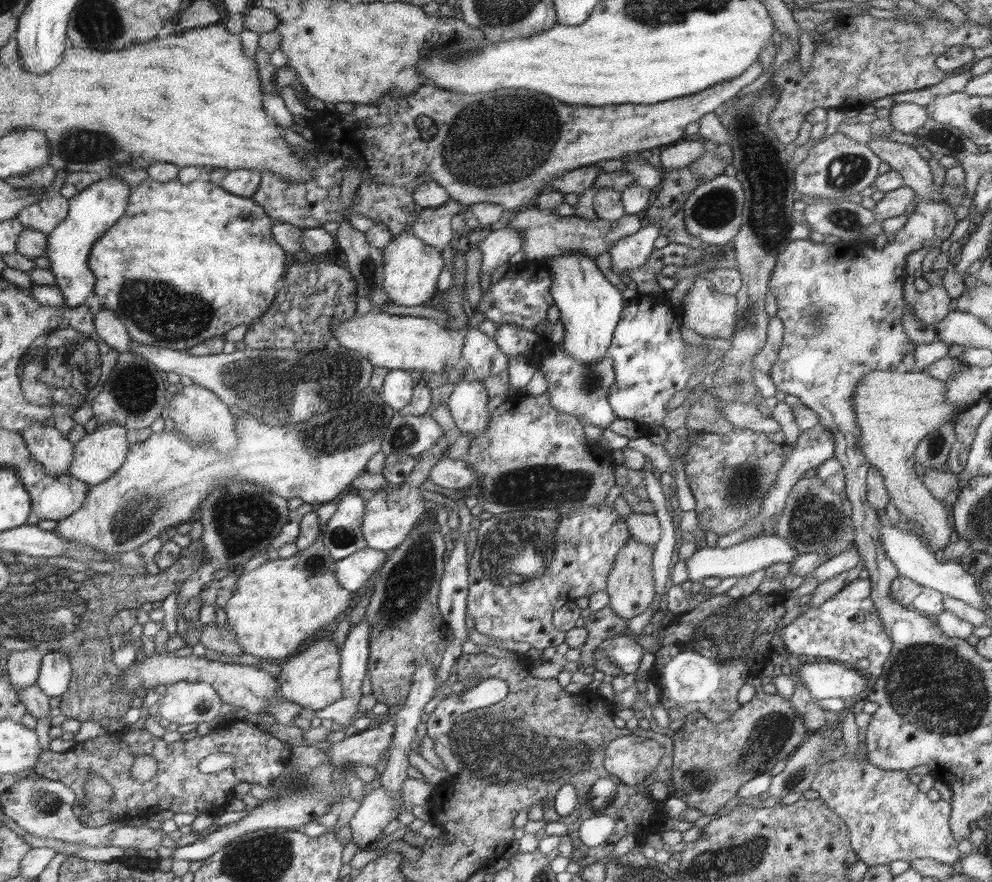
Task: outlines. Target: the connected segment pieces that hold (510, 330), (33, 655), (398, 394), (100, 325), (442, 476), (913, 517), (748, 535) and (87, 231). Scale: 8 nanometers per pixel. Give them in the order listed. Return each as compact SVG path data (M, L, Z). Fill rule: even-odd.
M517 324L497 325L497 327L493 340L503 354L510 358L527 356L535 344L540 341L538 333Z
M36 647L13 651L7 660L5 672L10 675L11 682L18 688L36 685L43 652Z
M390 370L380 388L384 402L399 412L412 400L414 380L410 372L405 370Z
M102 308L94 316L94 328L110 348L118 352L131 351L131 344L134 341L128 332L128 326L113 310Z
M444 456L432 467L428 480L445 489L464 491L465 487L472 485L472 489L476 490L478 474L463 458L452 459Z
M868 371L864 375L864 379L860 379L860 384L856 387L855 410L856 424L860 426L860 448L866 454L867 460L871 466L878 469L880 474L884 476L884 482L891 496L891 502L901 512L904 517L907 517L911 523L914 523L922 533L923 539L930 548L938 553L939 549L943 549L948 542L955 528L952 528L952 516L948 514L948 510L926 486L920 486L922 480L918 478L918 474L914 472L914 460L912 460L912 452L919 448L920 442L927 438L932 431L940 428L940 425L946 421L956 420L960 415L960 406L952 406L950 402L946 402L944 396L946 382L938 380L938 378L930 376L923 371Z
M818 423L809 430L800 431L794 450L793 452L788 453L784 466L780 467L780 472L778 477L776 477L775 487L771 489L771 492L767 492L767 496L763 499L763 506L760 507L758 515L752 517L748 523L744 524L744 526L740 527L737 531L726 536L719 536L716 547L728 548L766 534L772 516L784 510L786 500L788 499L789 493L792 491L794 484L796 484L796 481L800 480L800 478L804 476L804 473L808 472L810 468L819 467L825 460L834 457L835 452L836 440L834 440L832 432L828 432L822 424Z
M116 176L102 178L96 184L80 189L70 200L67 219L59 224L54 232L47 235L47 252L45 257L50 262L50 272L56 278L55 286L64 294L66 307L83 306L86 298L94 293L95 274L87 264L91 248L96 240L114 227L125 215L130 202L132 186Z

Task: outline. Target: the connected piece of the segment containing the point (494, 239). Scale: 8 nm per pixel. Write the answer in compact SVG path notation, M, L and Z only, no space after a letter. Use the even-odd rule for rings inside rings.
M508 226L502 230L492 232L484 241L479 242L478 250L483 255L480 266L481 275L491 273L509 262L509 258L523 246L521 233L510 229Z

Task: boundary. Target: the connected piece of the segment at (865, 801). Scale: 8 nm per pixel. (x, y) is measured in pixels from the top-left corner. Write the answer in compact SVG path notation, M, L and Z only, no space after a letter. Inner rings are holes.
M863 734L860 736L856 756L851 760L846 760L846 756L844 756L845 742L842 738L836 745L827 747L821 755L821 758L825 758L827 762L817 771L816 778L810 786L810 789L816 790L819 798L838 813L842 821L846 822L847 828L851 832L851 846L860 860L869 866L876 866L889 865L894 860L906 860L910 863L918 858L930 858L942 864L958 866L960 852L958 852L958 842L951 835L950 802L946 802L944 799L936 802L928 800L924 791L919 788L919 785L910 781L910 774L905 771L900 773L879 768L878 765L867 762L867 758L859 761L857 755L860 753L862 742L864 742Z

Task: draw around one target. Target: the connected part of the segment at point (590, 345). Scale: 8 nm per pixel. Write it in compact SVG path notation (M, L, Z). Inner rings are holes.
M568 252L545 263L551 281L549 292L565 328L566 336L562 341L565 352L586 365L601 360L614 343L615 328L622 318L626 304L622 292L604 278L594 259L580 252Z

